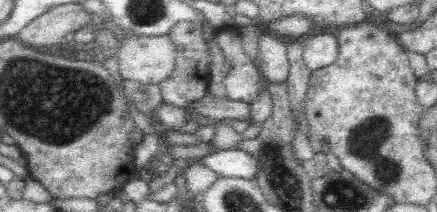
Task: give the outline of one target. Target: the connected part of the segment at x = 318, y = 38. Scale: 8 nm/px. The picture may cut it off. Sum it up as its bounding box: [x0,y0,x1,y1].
[300,31,339,71]

